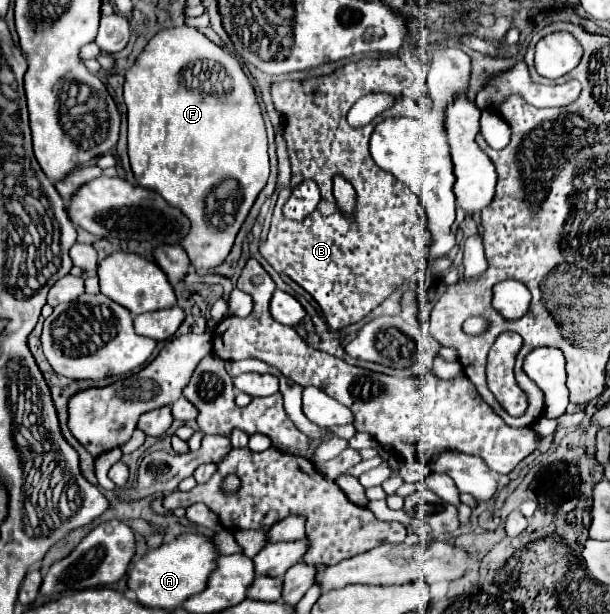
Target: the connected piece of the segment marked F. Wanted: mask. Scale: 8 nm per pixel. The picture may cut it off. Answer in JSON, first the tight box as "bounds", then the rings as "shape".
{"bounds":[123,26,269,271],"shape":[[[181,26],[163,29],[148,42],[125,73],[123,95],[129,121],[127,153],[137,183],[159,193],[171,207],[179,207],[187,215],[191,231],[179,245],[187,251],[195,271],[215,271],[229,255],[249,209],[269,179],[265,123],[247,75],[231,53],[217,47],[201,31]]]}

